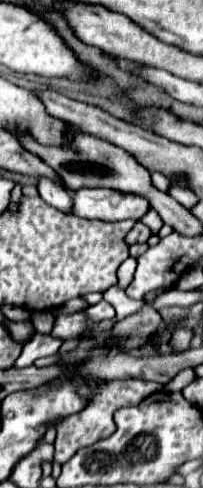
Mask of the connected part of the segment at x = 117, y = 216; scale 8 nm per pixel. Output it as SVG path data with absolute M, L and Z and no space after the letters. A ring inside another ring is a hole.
M78 189L72 195L72 215L82 219L98 219L98 221L124 221L124 219L140 219L148 209L148 201L136 195L118 193L114 189Z

